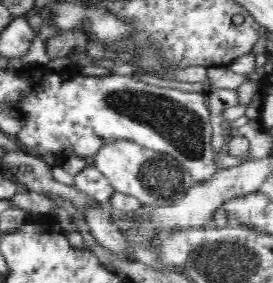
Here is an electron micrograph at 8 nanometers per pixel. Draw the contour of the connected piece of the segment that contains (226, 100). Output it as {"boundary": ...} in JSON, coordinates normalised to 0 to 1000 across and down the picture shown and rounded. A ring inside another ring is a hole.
{"boundary":[[[780,311],[758,318],[762,375],[773,392],[777,442],[777,523],[788,544],[802,544],[821,523],[828,488],[813,477],[813,392],[835,375],[872,371],[872,332],[864,318],[828,311]]]}

